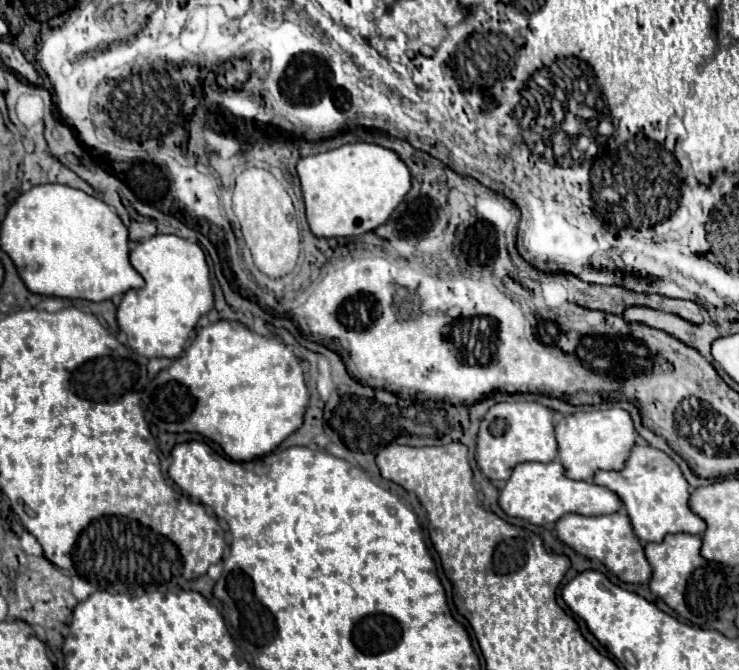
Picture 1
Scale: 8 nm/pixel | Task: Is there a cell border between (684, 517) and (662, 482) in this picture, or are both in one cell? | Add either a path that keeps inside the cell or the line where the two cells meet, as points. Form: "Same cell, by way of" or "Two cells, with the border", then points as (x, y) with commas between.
Same cell, by way of (673, 496)

